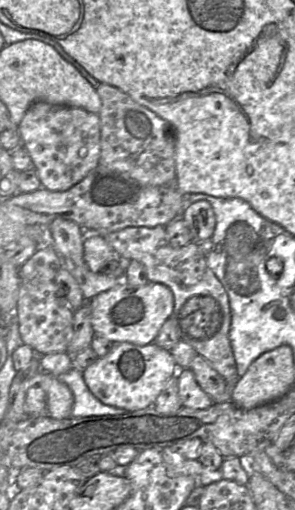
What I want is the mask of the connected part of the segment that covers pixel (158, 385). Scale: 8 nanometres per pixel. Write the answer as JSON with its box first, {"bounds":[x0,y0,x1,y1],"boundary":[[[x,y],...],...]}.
{"bounds":[82,342,176,412],"boundary":[[[122,342],[115,344],[106,356],[97,358],[86,367],[82,376],[91,393],[103,404],[134,412],[153,406],[173,377],[175,366],[176,362],[169,350],[153,343],[139,346]]]}

